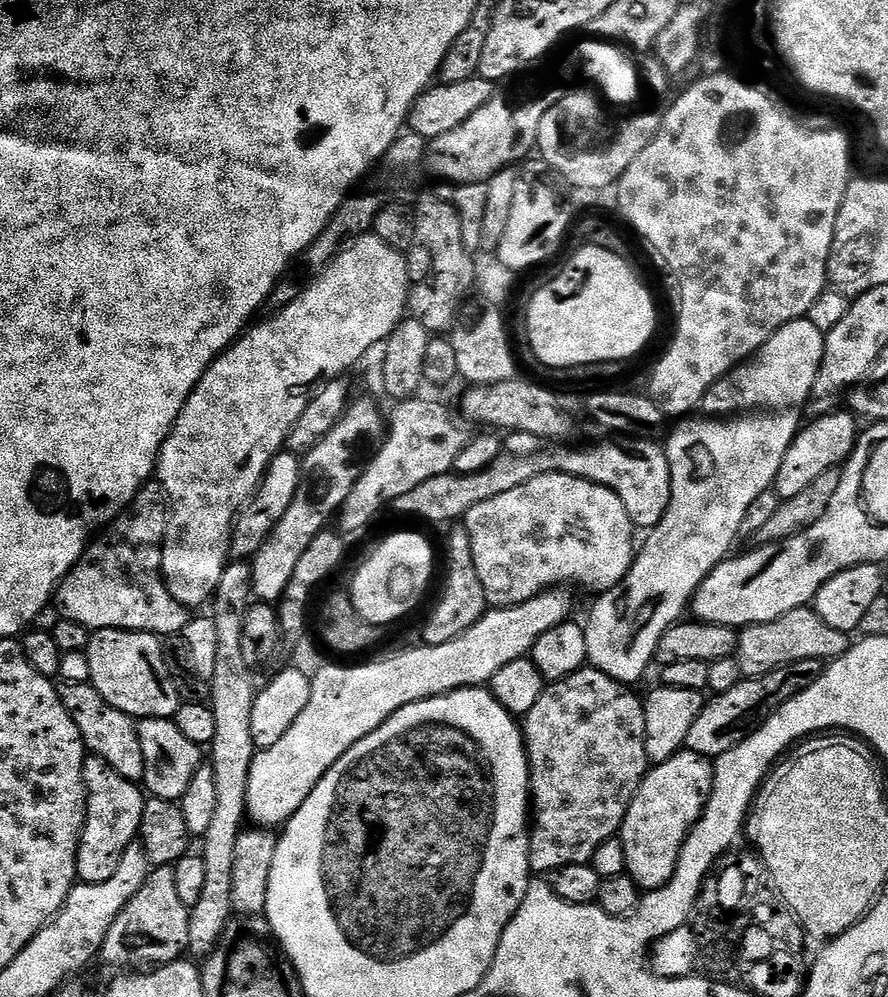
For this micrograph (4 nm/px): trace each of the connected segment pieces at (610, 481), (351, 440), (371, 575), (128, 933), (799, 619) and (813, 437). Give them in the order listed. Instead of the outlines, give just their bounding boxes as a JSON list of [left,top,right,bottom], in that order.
[[395,432,672,530],[250,400,380,605],[350,532,431,626],[100,867,189,970],[735,606,850,677],[774,410,858,500]]

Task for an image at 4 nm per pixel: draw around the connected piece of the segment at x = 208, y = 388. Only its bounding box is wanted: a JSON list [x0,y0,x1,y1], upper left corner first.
[155,234,408,610]

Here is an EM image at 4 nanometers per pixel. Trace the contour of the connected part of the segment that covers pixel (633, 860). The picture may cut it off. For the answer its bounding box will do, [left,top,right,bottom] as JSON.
[618,750,716,893]

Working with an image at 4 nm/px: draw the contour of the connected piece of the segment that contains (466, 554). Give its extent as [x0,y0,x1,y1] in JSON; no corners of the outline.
[424,526,490,646]

